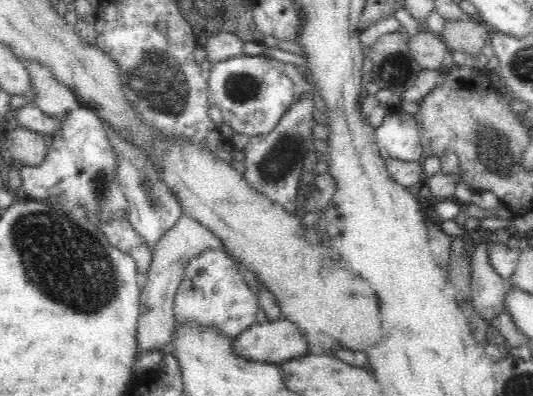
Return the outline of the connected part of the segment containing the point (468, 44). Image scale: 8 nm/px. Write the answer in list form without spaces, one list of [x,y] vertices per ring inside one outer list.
[[[476,19],[446,20],[441,37],[450,51],[459,51],[475,58],[483,55],[483,48],[490,40],[490,31],[487,25]]]

